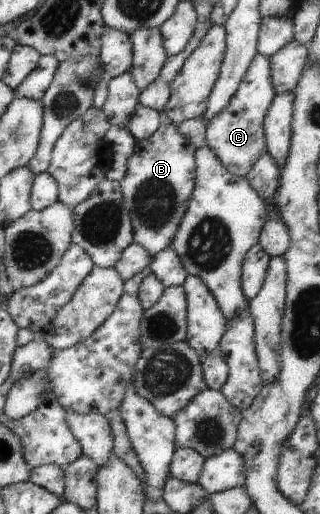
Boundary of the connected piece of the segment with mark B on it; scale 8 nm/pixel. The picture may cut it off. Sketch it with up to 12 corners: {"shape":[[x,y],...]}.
{"shape":[[170,123],[135,142],[120,180],[133,243],[171,246],[197,149]]}

